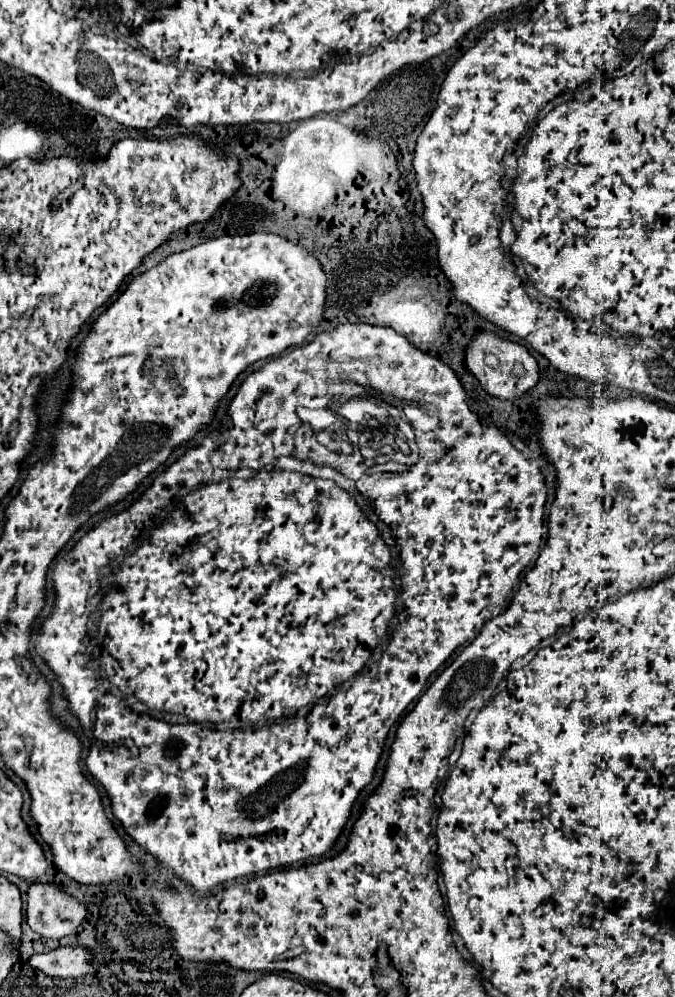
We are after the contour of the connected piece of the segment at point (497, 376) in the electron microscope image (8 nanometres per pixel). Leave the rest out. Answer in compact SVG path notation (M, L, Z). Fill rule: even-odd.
M478 332L472 340L472 344L466 350L466 368L480 380L482 388L500 400L518 400L522 394L532 390L540 380L540 370L536 360L530 356L530 352L514 342L500 340L494 334Z

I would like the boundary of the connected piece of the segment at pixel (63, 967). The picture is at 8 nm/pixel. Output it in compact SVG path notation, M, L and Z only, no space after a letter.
M58 948L48 954L32 954L28 958L30 966L46 972L48 976L60 978L76 978L90 972L90 958L86 950L74 948Z

